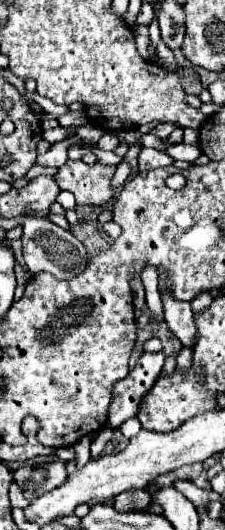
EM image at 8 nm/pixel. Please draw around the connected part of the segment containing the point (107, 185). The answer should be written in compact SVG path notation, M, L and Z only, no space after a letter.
M67 161L59 167L55 181L63 191L71 191L75 195L77 205L107 205L115 197L115 189L111 185L115 173L115 165L87 165L79 161Z

